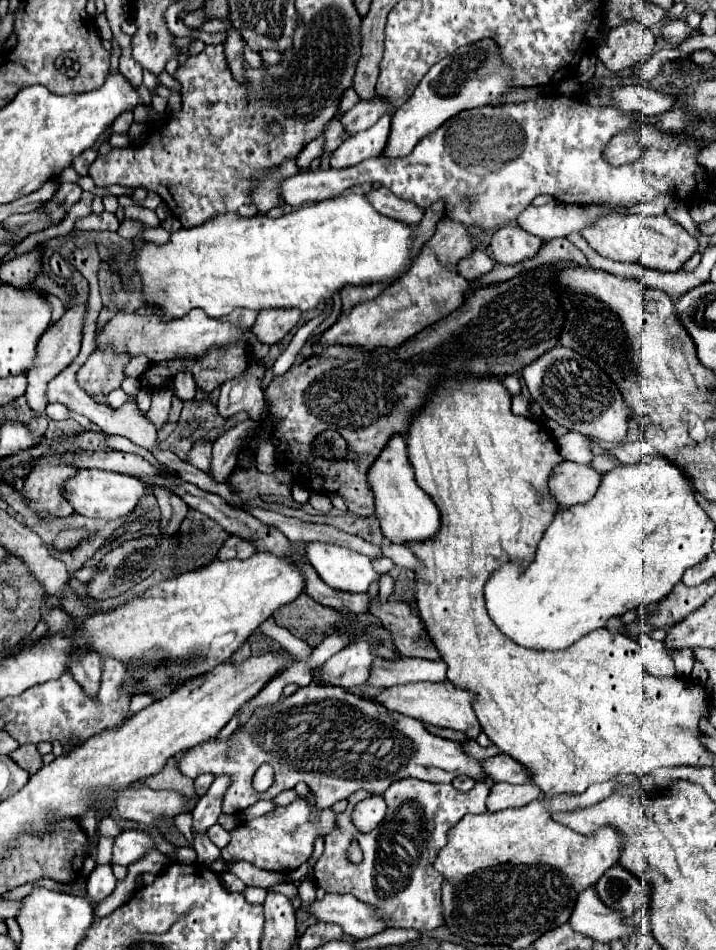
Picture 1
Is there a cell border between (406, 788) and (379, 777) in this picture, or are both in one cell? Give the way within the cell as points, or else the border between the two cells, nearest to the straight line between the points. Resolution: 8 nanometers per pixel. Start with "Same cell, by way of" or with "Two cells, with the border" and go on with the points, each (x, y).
Two cells, with the border (370, 833), (386, 815), (386, 803), (382, 794), (396, 780), (412, 777), (433, 783), (452, 784)

